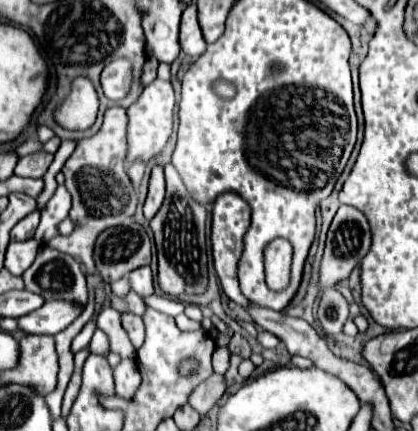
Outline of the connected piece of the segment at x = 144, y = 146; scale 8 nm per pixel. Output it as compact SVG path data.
M155 78L141 94L141 98L127 110L129 126L127 126L127 154L125 154L125 168L129 168L133 162L149 162L153 160L167 144L171 132L173 132L173 106L175 106L175 94L171 82Z

